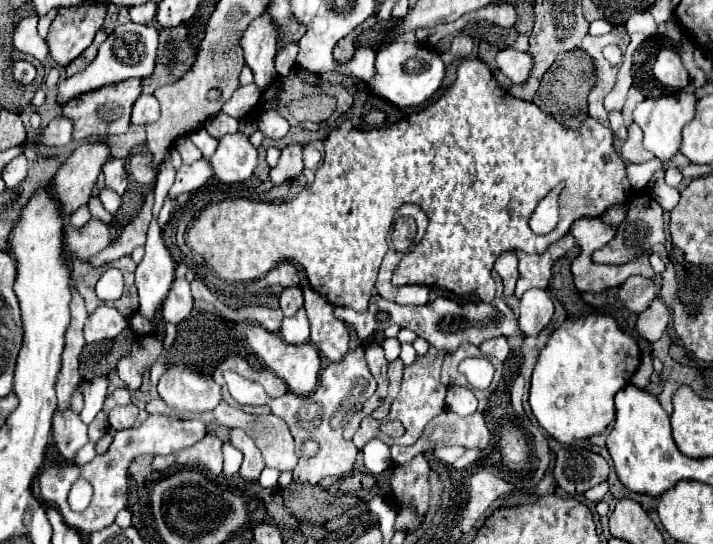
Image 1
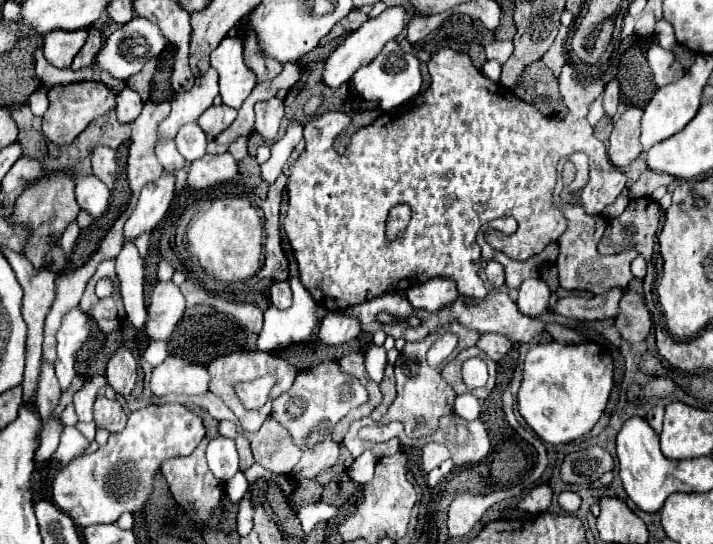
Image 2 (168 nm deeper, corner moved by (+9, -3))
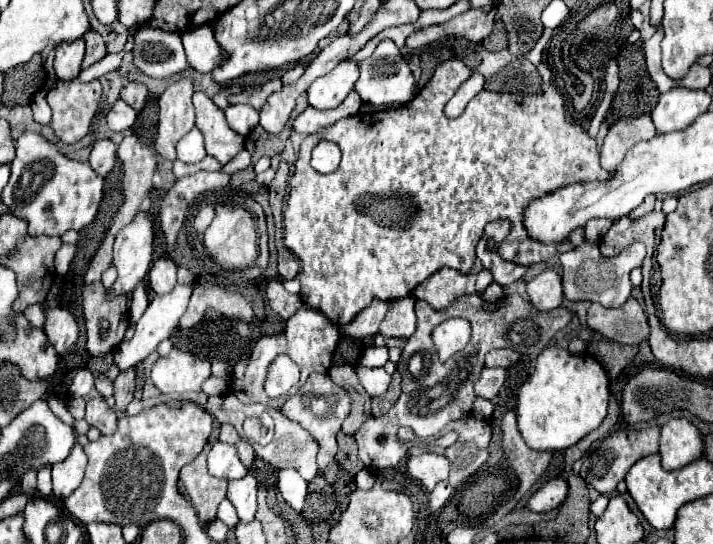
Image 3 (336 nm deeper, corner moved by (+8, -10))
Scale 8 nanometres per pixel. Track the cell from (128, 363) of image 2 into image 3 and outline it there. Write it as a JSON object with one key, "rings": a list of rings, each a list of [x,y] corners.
{"rings":[[[135,370],[121,372],[115,378],[115,410],[125,412],[127,404],[133,400],[133,390],[135,390]]]}

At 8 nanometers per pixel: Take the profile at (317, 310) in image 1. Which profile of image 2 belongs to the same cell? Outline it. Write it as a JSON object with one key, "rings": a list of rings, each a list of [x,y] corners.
{"rings":[[[328,313],[322,319],[320,331],[318,331],[318,343],[328,347],[338,347],[350,339],[354,339],[360,333],[360,323],[352,317]]]}

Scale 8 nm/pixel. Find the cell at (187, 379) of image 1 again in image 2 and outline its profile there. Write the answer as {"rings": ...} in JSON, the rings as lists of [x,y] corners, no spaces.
{"rings":[[[166,357],[152,373],[150,389],[156,397],[164,395],[204,395],[208,393],[210,375],[206,367],[192,365],[180,357]]]}

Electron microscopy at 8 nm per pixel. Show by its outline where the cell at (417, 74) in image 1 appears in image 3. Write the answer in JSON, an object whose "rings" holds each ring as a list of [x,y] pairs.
{"rings":[[[381,40],[375,52],[359,64],[359,80],[355,82],[355,92],[361,96],[363,102],[369,102],[373,106],[405,104],[413,98],[413,88],[415,88],[413,74],[405,64],[399,48],[393,44],[393,40]]]}

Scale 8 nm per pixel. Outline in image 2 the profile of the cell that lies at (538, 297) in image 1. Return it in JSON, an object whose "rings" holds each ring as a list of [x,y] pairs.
{"rings":[[[532,277],[520,285],[516,305],[522,315],[538,317],[546,311],[548,299],[550,299],[550,287],[540,277]]]}

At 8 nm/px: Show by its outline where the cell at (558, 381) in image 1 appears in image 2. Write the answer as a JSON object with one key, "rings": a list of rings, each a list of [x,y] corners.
{"rings":[[[540,343],[526,355],[522,385],[518,391],[518,411],[546,443],[570,443],[586,435],[604,413],[608,395],[614,387],[612,371],[614,361],[610,353],[596,343]]]}

